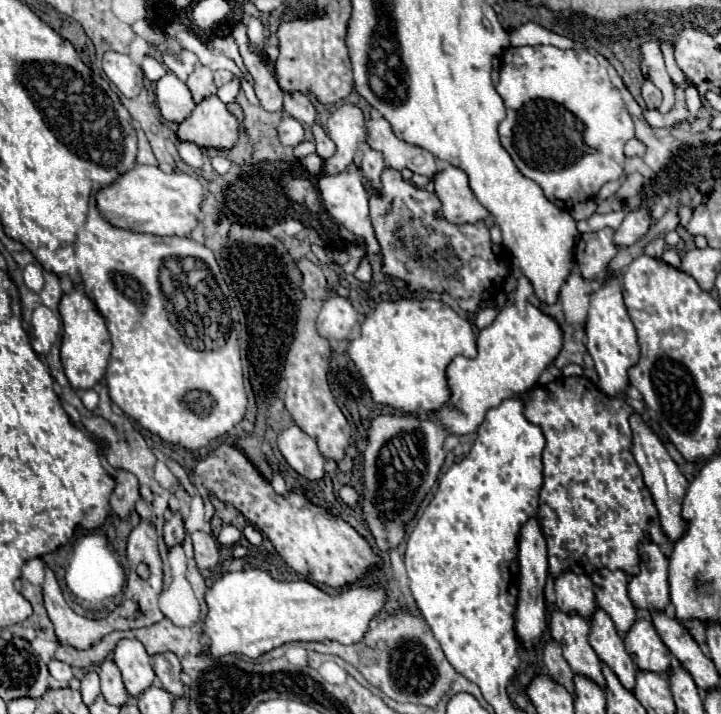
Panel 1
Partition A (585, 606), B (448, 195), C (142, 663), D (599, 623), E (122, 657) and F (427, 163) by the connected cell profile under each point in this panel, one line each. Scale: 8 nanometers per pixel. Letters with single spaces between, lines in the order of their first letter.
A
B
C E
D
F

